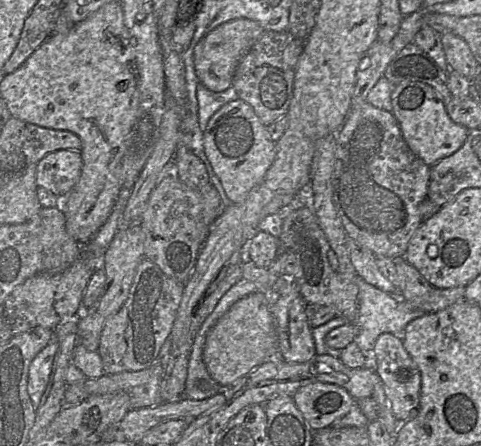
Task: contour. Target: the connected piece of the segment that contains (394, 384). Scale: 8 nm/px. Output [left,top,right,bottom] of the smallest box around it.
[370,333,421,422]

